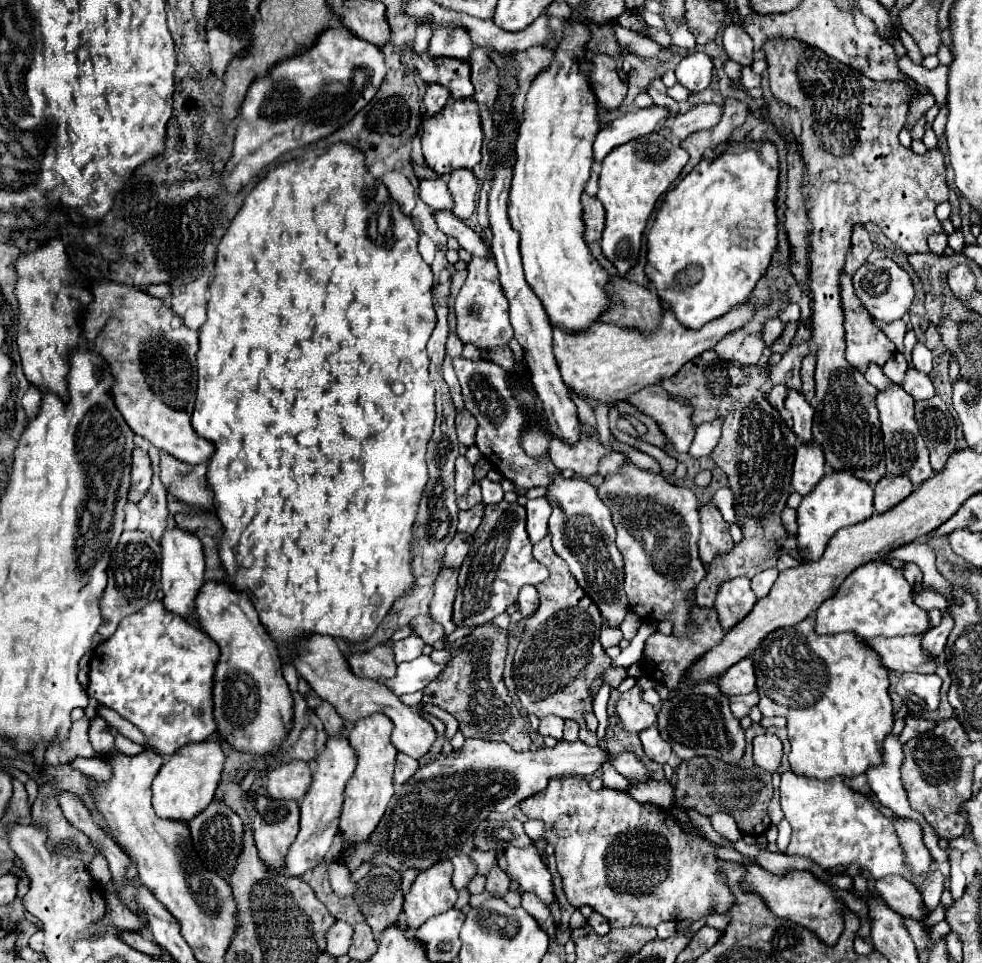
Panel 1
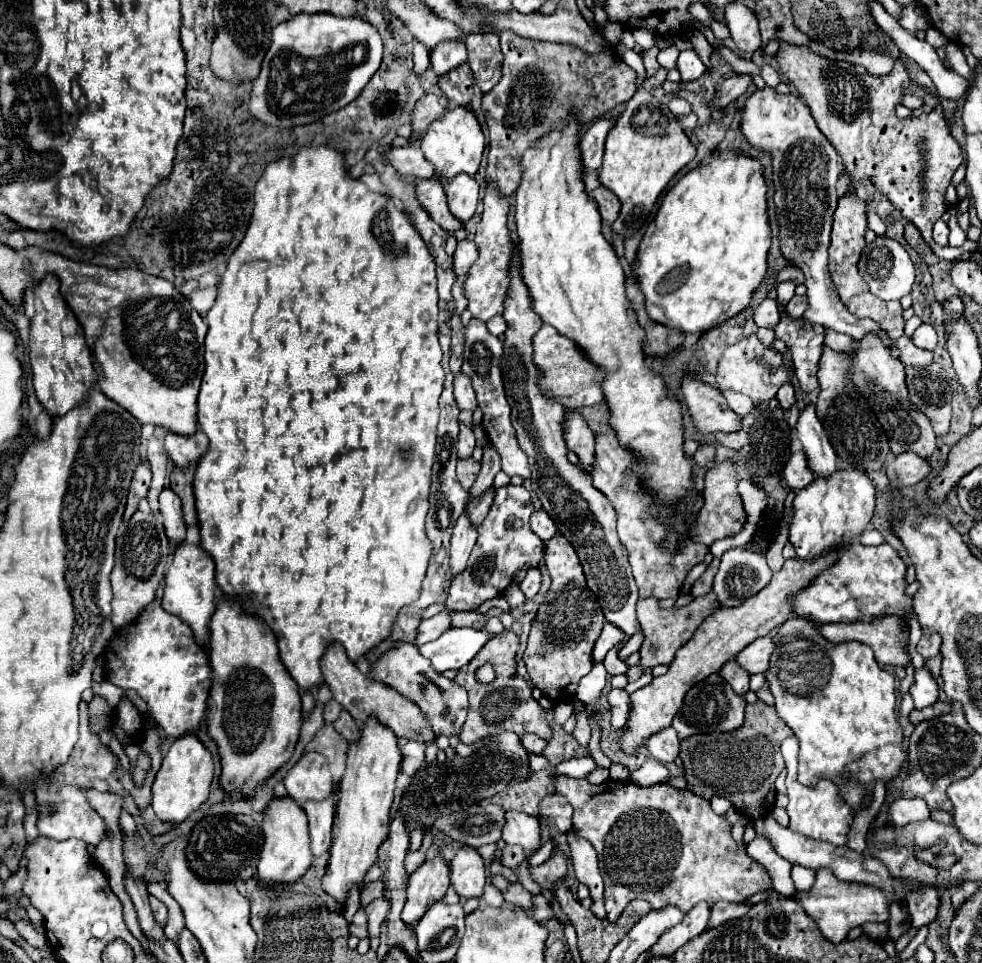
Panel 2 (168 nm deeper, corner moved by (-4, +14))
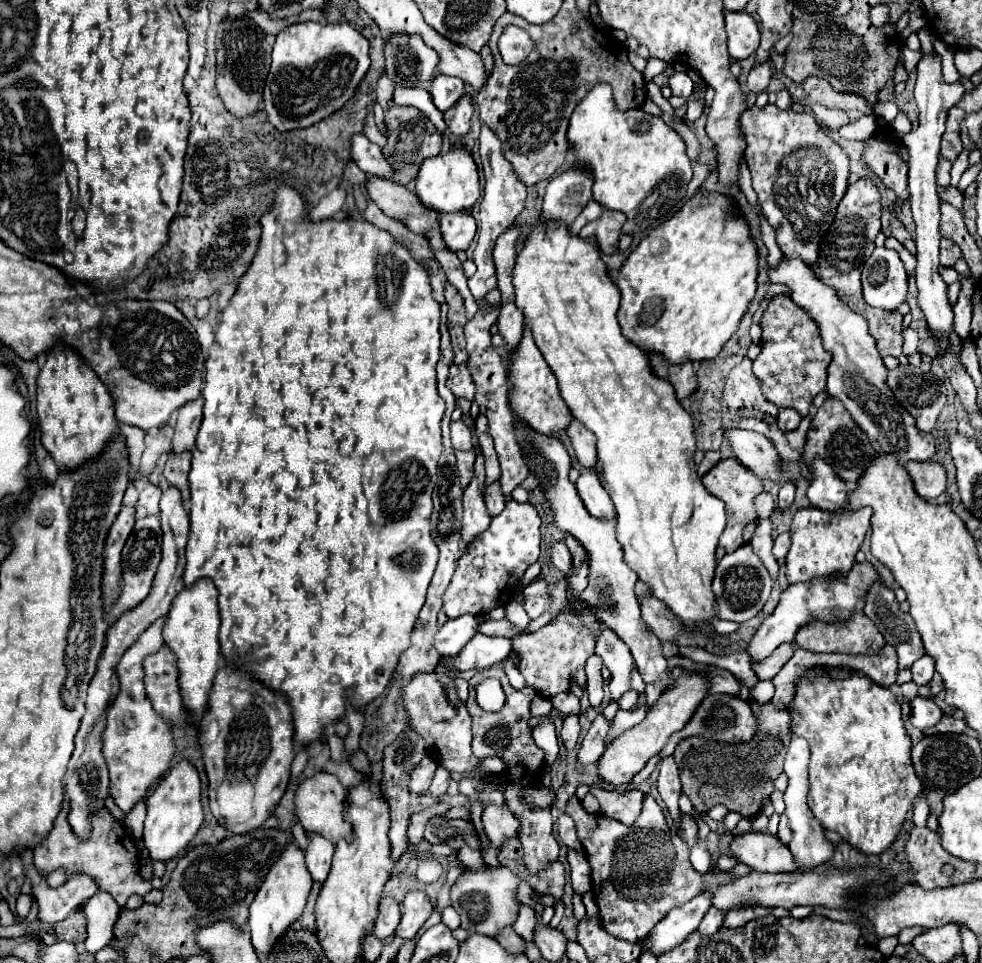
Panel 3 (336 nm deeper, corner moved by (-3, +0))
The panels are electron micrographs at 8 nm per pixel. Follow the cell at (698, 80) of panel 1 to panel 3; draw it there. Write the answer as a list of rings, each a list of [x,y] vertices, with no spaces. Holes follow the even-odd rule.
[[[678,71],[678,73],[674,73],[674,75],[670,77],[668,87],[672,89],[672,95],[688,97],[688,95],[692,93],[692,81],[690,81],[690,77],[688,77],[686,73],[682,73],[682,71]]]

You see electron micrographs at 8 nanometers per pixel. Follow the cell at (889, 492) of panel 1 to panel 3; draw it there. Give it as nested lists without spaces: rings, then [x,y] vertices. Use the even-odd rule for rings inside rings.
[[[908,461],[906,469],[908,469],[908,473],[914,481],[914,487],[922,499],[934,501],[936,497],[940,497],[946,491],[946,471],[940,463]]]

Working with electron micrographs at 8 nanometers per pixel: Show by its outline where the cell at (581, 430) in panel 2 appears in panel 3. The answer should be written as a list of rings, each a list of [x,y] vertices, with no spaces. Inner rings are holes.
[[[538,221],[518,253],[512,283],[516,289],[516,305],[524,311],[524,319],[532,329],[536,347],[542,351],[558,379],[562,399],[570,413],[596,435],[598,459],[592,469],[582,469],[576,481],[576,489],[586,511],[596,519],[616,517],[618,541],[622,543],[628,567],[638,573],[640,581],[650,587],[656,599],[682,619],[684,627],[700,629],[706,637],[714,637],[714,627],[710,625],[716,617],[712,579],[718,539],[726,525],[724,501],[714,497],[696,473],[696,437],[692,417],[678,403],[672,385],[666,379],[654,377],[646,353],[634,347],[634,343],[630,343],[620,331],[616,319],[620,291],[608,277],[598,247],[592,239],[570,235],[566,225],[558,227],[556,223],[544,225]]]

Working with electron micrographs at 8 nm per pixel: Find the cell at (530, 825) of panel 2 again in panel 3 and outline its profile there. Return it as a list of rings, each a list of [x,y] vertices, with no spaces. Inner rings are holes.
[[[486,805],[482,811],[482,825],[490,841],[500,847],[506,839],[512,839],[518,835],[518,819],[512,815],[508,805]]]

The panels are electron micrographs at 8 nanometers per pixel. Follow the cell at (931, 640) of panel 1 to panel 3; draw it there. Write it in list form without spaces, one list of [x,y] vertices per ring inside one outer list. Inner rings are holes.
[[[924,655],[920,657],[914,665],[912,665],[912,681],[916,685],[928,685],[928,681],[932,679],[934,675],[934,659],[930,655]]]

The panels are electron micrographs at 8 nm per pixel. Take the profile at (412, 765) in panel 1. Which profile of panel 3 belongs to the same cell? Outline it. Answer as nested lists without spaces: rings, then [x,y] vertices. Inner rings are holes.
[[[426,755],[426,757],[414,767],[414,771],[412,771],[412,775],[410,775],[410,783],[408,783],[410,791],[412,791],[412,793],[426,793],[428,787],[430,787],[430,781],[432,781],[432,777],[434,777],[434,771],[436,771],[436,761],[434,761],[430,755]]]

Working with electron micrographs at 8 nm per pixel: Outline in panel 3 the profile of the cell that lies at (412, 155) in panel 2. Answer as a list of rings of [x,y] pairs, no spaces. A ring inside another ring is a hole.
[[[362,133],[352,135],[350,139],[350,155],[354,163],[368,175],[378,175],[384,179],[392,179],[392,167],[388,165],[386,157],[382,155],[380,147],[368,141]]]

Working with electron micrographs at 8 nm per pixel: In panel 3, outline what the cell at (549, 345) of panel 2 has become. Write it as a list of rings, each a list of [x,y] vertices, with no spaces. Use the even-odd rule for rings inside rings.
[[[524,329],[524,339],[520,339],[520,347],[516,349],[516,355],[512,355],[512,359],[508,359],[508,361],[510,361],[508,381],[512,385],[510,409],[520,417],[520,421],[524,421],[530,429],[534,429],[540,435],[554,435],[556,431],[564,429],[572,419],[572,413],[560,395],[558,381],[556,381],[552,369],[544,361],[542,353],[536,347],[532,333],[528,329]]]

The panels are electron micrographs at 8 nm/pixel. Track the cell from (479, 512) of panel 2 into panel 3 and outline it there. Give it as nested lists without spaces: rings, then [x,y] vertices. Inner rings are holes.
[[[500,481],[492,483],[486,487],[484,491],[484,501],[486,501],[486,507],[488,507],[488,513],[490,515],[498,515],[502,509],[504,509],[504,495],[500,491]]]

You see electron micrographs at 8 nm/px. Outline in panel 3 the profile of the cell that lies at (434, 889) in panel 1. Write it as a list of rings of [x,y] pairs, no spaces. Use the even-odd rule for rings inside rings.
[[[410,891],[402,903],[400,925],[396,927],[394,935],[402,937],[402,939],[412,939],[430,915],[432,915],[432,903],[428,901],[426,893]]]

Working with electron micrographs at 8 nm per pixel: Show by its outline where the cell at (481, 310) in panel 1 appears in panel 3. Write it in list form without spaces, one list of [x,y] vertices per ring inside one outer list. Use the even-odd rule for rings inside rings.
[[[488,125],[480,127],[480,159],[482,159],[482,171],[484,171],[484,197],[480,203],[480,223],[478,223],[478,245],[474,249],[474,263],[476,263],[476,273],[468,279],[468,287],[474,295],[474,299],[478,303],[482,303],[484,295],[496,287],[496,271],[494,271],[494,263],[492,263],[492,249],[494,249],[494,241],[498,239],[498,235],[502,235],[508,227],[512,227],[514,219],[518,217],[518,213],[524,209],[524,199],[526,199],[526,185],[520,183],[520,179],[516,179],[516,173],[512,169],[512,163],[508,163],[508,159],[502,155],[502,143],[500,139],[494,135],[494,131]]]

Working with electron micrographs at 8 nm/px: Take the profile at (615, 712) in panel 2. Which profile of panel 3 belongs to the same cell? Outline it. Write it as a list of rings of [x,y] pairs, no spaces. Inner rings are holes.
[[[598,715],[592,723],[592,727],[588,729],[586,737],[582,739],[582,745],[578,749],[578,755],[576,755],[576,761],[580,767],[586,767],[590,763],[596,763],[600,759],[600,755],[604,753],[604,739],[606,739],[606,733],[610,729],[610,721],[604,719],[604,715]]]

